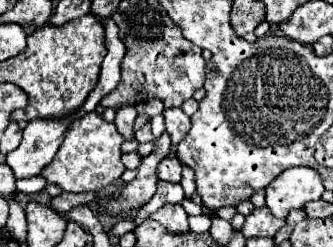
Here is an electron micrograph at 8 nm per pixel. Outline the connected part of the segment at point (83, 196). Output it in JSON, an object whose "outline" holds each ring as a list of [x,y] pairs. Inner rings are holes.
{"outline":[[[61,192],[57,198],[51,200],[51,206],[53,206],[59,214],[67,214],[67,212],[73,210],[75,206],[85,206],[85,204],[93,202],[95,198],[97,198],[97,192],[81,192],[81,194]]]}

